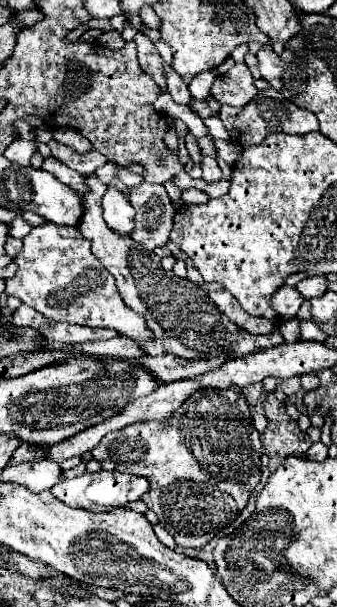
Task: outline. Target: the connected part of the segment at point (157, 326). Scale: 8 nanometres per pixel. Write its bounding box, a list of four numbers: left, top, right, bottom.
[77,173,285,359]

